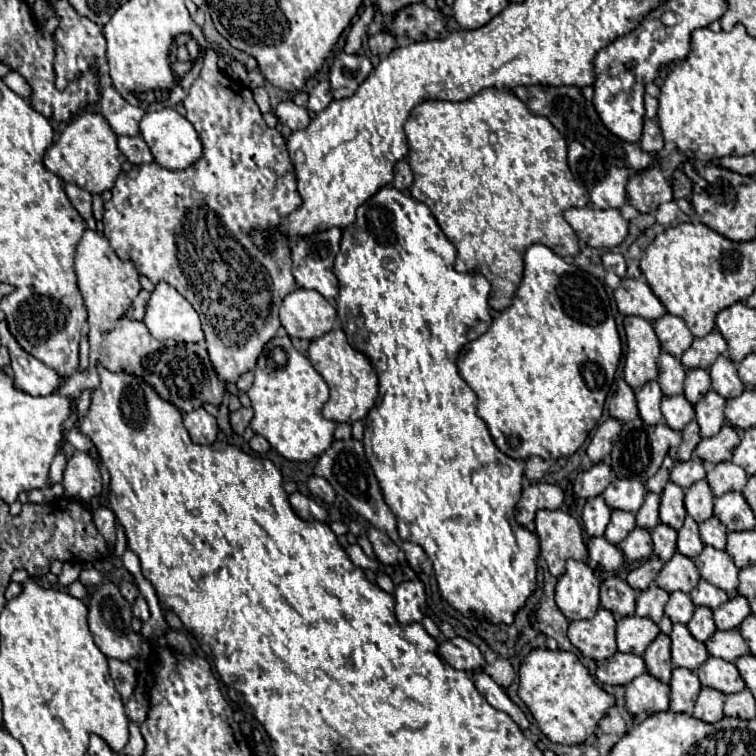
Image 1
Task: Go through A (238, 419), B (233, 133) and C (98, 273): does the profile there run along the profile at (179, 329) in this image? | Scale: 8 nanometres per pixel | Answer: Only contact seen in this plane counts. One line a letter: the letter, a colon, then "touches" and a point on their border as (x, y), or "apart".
A: apart
B: touches (189, 303)
C: touches (168, 338)

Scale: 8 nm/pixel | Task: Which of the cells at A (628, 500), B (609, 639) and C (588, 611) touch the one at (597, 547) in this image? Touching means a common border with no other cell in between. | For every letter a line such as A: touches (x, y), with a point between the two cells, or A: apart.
A: apart
B: apart
C: touches (591, 567)

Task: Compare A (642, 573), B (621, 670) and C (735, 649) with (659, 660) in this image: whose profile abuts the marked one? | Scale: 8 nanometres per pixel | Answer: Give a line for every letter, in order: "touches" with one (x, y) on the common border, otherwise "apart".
A: apart
B: touches (645, 663)
C: apart

